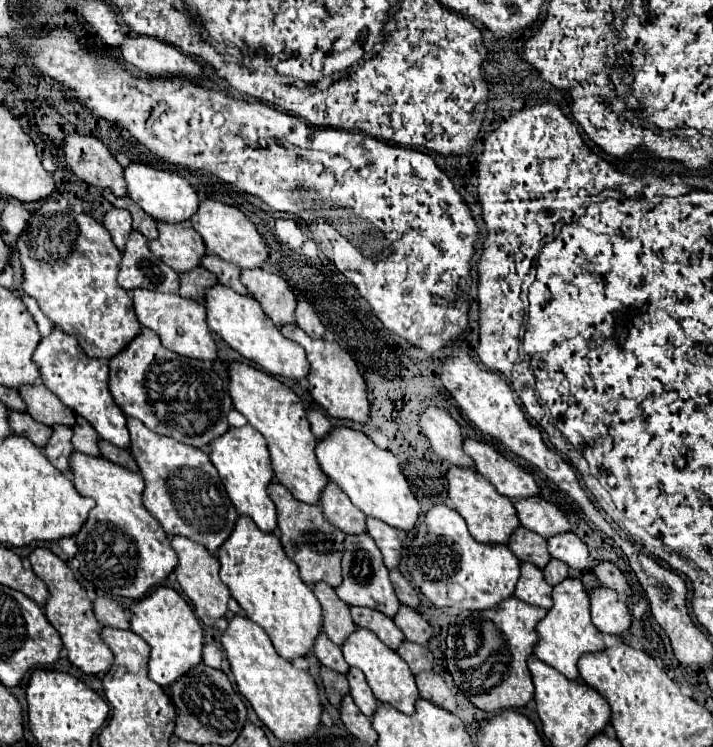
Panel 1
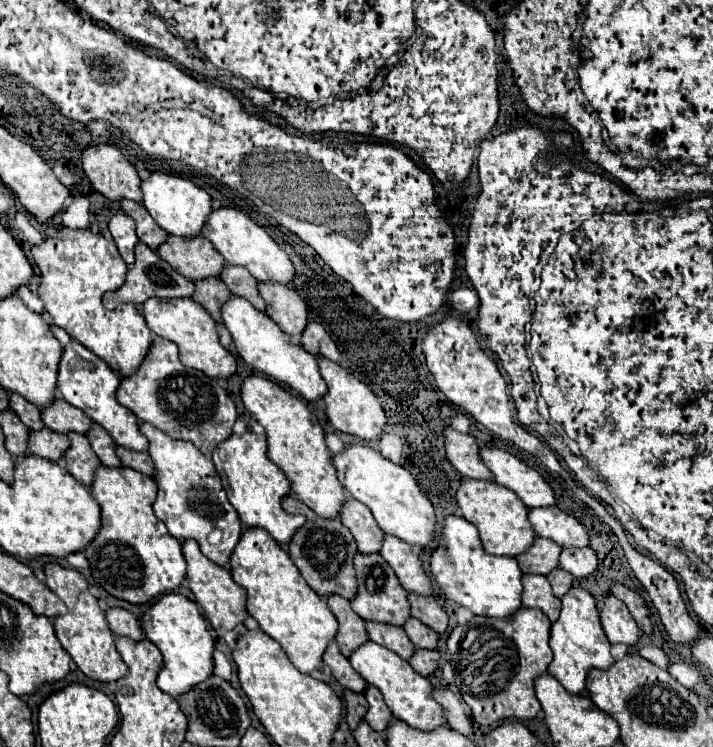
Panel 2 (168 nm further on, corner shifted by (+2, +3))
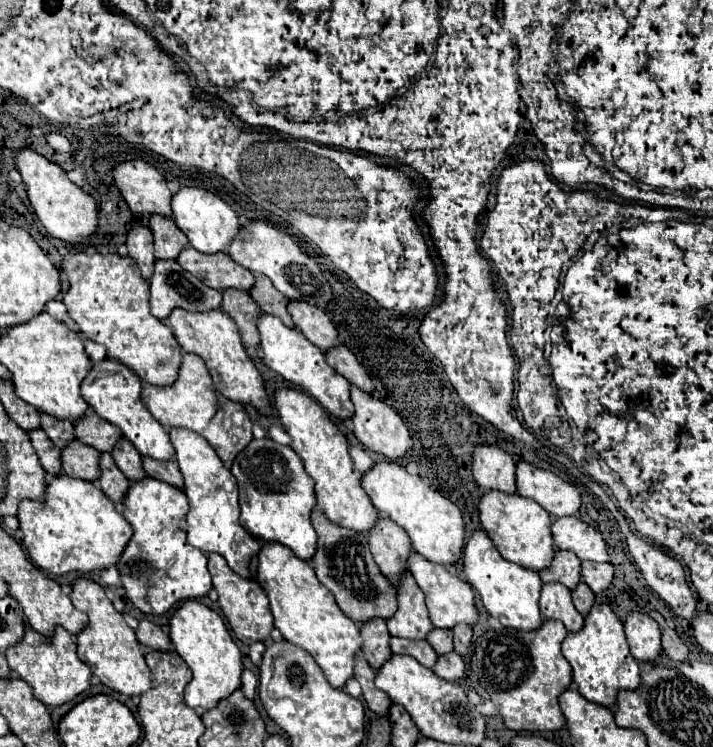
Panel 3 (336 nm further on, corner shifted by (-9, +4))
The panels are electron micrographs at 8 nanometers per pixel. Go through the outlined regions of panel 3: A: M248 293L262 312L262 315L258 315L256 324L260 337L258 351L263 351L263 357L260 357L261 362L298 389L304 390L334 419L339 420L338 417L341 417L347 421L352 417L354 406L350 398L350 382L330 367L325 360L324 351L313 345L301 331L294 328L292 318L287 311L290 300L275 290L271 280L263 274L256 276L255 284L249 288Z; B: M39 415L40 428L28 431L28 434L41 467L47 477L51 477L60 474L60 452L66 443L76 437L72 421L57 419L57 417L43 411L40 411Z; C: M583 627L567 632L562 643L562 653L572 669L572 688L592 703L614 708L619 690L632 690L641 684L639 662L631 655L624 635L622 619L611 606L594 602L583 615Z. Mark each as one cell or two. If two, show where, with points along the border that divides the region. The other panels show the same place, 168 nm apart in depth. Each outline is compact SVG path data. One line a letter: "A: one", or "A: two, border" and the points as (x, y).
A: two, border (262, 313), (270, 313), (293, 328)
B: two, border (40, 427), (51, 439), (61, 449)
C: one

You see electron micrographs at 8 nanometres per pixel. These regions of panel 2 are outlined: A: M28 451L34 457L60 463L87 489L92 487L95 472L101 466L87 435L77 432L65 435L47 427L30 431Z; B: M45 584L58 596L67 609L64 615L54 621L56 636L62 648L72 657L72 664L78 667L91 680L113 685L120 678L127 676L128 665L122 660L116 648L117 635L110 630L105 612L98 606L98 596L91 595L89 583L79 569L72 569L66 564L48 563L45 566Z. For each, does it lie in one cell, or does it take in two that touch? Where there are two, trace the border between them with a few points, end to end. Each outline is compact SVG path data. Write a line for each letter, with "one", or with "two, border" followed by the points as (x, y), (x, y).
A: two, border (67, 434), (69, 444), (60, 462)
B: one

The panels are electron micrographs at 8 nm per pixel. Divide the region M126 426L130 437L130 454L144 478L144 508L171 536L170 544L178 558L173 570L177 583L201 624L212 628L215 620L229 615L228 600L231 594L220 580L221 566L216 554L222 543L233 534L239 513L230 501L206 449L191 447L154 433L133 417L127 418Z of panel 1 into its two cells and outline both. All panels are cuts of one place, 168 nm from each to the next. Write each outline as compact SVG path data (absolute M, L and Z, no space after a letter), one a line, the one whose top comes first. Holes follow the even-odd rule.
M133 417L127 418L126 426L130 454L144 478L144 508L160 522L167 535L184 536L216 555L217 549L233 534L239 513L226 493L209 452L154 433Z
M180 535L171 536L170 544L173 547L178 558L178 564L173 572L176 574L178 584L182 587L185 598L189 604L193 606L195 615L204 627L213 627L214 621L219 617L228 617L229 608L228 600L231 599L230 590L220 580L220 562L215 554L210 554L210 551L194 541Z

